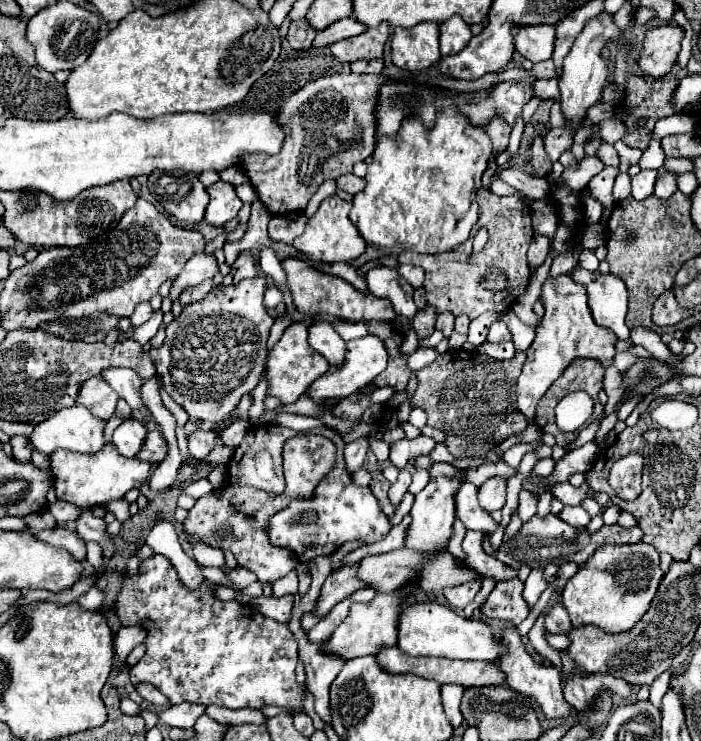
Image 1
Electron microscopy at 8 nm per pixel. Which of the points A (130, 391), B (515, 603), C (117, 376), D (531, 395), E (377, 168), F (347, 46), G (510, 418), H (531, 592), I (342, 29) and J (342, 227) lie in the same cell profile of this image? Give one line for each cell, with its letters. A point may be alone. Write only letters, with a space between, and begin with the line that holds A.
A C
B
D
E
F
G
H
I
J

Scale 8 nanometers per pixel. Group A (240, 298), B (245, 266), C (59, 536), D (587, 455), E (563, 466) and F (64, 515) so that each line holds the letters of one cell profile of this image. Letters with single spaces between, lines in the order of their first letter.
A
B
C
D E
F

